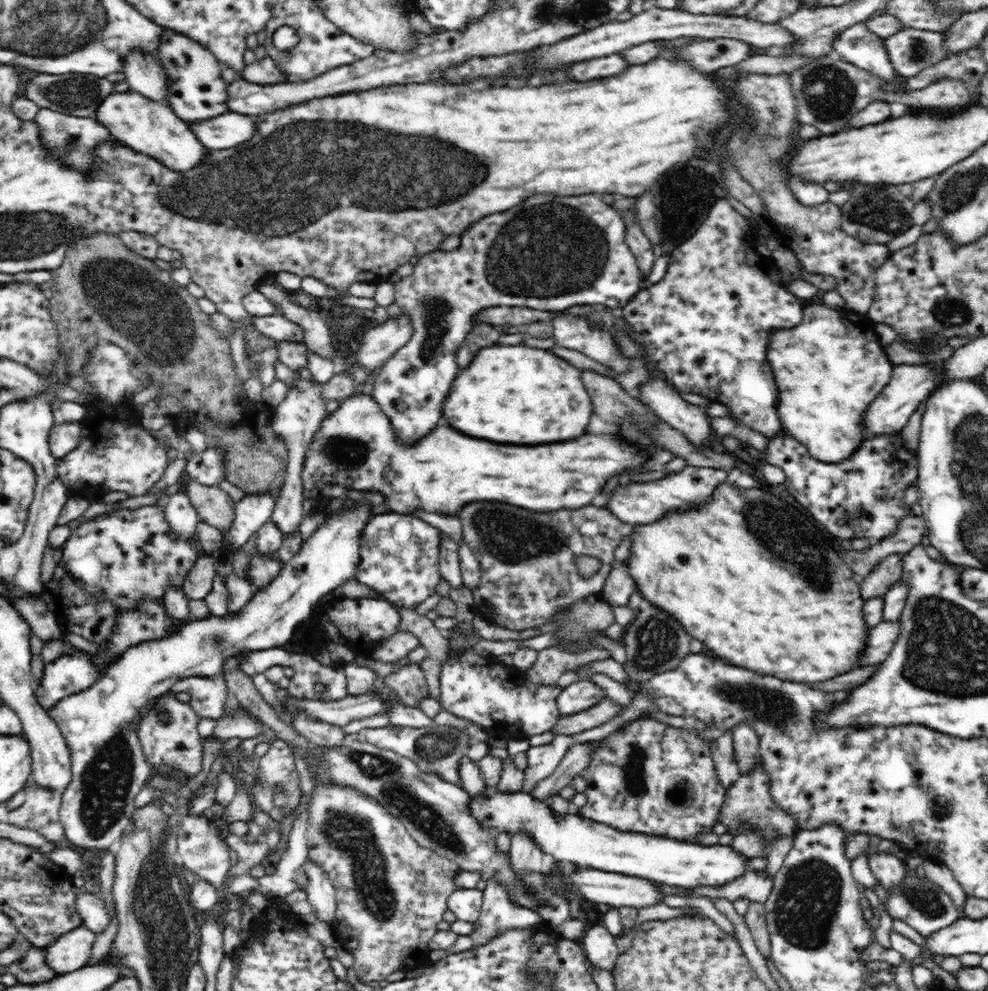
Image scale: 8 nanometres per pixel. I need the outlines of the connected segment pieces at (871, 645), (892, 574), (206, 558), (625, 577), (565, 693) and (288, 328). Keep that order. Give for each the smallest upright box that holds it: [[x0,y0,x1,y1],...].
[[858,619,900,666],[860,554,902,601],[183,554,215,600],[600,561,636,606],[557,678,606,716],[251,314,304,342]]

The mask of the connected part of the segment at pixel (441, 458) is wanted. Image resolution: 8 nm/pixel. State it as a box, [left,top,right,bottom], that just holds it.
[302,393,648,516]

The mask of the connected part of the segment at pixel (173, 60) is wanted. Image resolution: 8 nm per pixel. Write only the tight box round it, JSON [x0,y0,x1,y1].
[158,29,228,122]

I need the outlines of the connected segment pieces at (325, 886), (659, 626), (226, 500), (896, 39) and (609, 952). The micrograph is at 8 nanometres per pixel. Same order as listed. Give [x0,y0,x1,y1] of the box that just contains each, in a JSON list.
[[302,860,336,926],[620,605,690,683],[185,480,235,532],[885,28,952,76],[579,916,618,972]]

